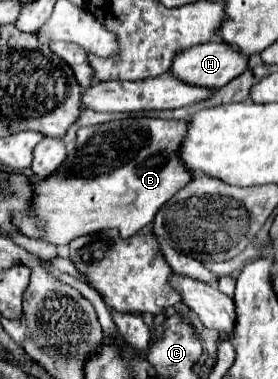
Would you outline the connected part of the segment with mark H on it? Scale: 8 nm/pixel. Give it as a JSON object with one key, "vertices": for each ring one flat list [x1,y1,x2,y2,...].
{"vertices":[[208,42,208,44,198,44,192,48,180,50,174,56,170,72,174,78,178,78,184,84,216,90,216,88,222,88,224,84,228,84,230,80,234,80,236,76,240,76,246,70,246,62,248,62,248,58,242,56,232,46,222,46,222,42]]}

